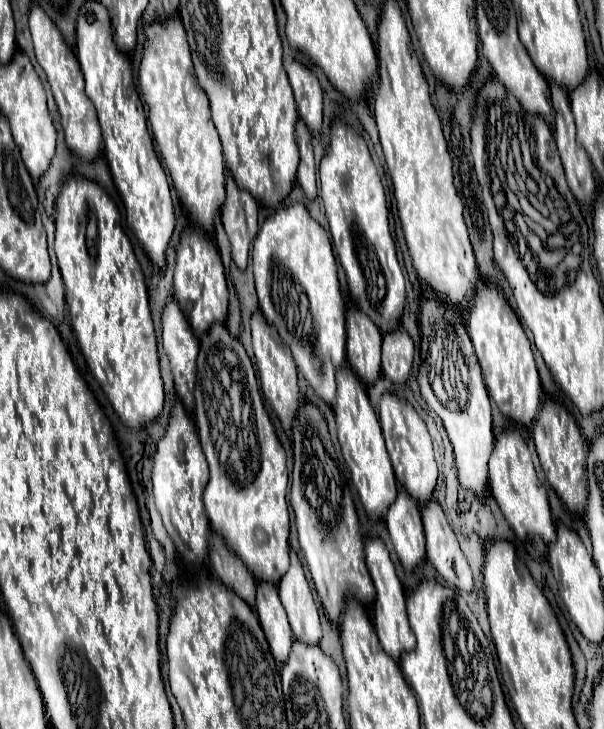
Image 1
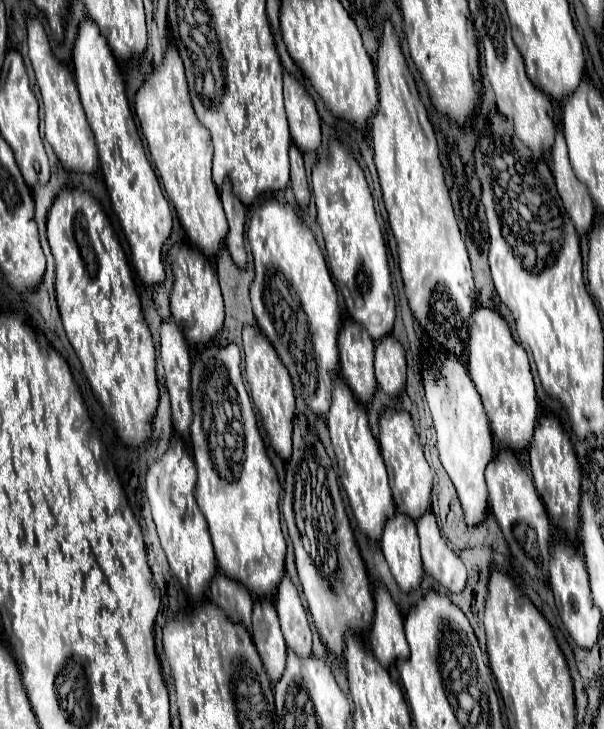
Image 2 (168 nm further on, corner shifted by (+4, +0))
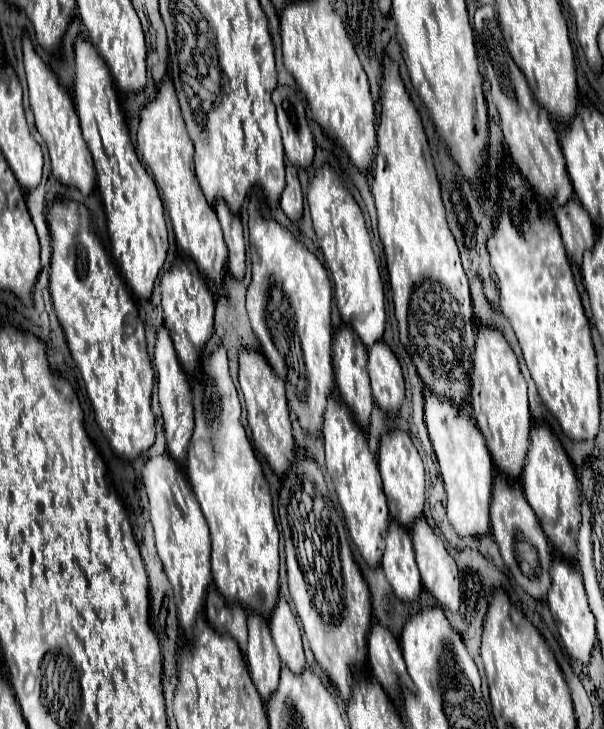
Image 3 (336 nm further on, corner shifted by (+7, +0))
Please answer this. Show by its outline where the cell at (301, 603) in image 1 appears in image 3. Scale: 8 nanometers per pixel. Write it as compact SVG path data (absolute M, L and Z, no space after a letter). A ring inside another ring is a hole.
M283 596L279 598L279 602L271 614L269 628L271 628L275 648L279 652L281 664L287 666L293 674L301 674L305 670L301 628L299 628L297 618L291 612L291 608Z

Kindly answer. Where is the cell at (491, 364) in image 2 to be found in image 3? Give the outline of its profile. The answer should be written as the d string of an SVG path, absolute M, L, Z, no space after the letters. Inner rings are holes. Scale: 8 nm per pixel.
M481 326L473 350L473 374L471 374L471 408L481 430L485 444L491 452L493 464L509 480L521 476L525 454L529 448L531 414L527 404L527 384L519 370L519 362L503 334L495 328Z

